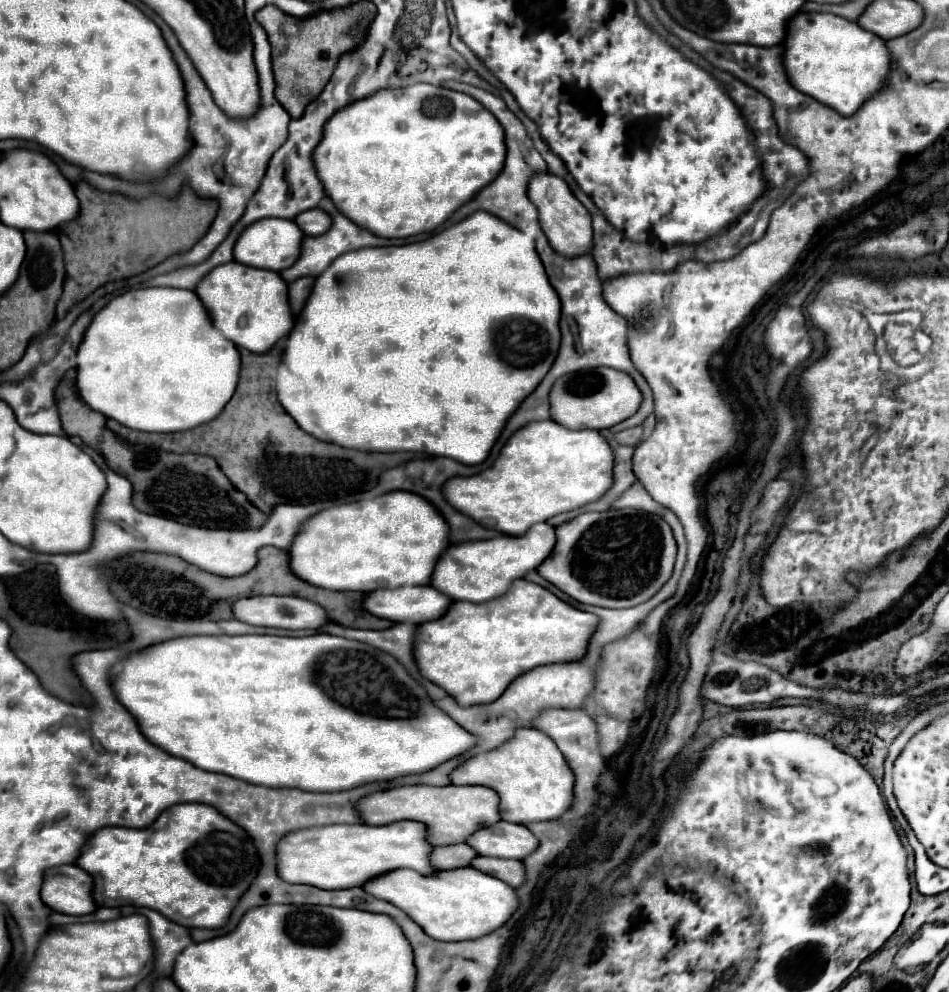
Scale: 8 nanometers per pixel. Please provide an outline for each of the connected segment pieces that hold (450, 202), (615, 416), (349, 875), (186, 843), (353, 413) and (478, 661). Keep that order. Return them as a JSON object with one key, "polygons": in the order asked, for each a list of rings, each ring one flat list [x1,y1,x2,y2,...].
{"polygons":[[[432,84,380,90,374,98,346,106,342,114,330,118,322,146,314,150,314,166,318,166,322,182,326,182,326,194,358,226,366,226,366,230,382,238,408,238,434,232,502,172,504,160,504,134,494,114,472,96]],[[594,368,594,370,566,374,558,378,558,382,554,382,550,390,552,420,574,430,612,428,618,422,636,414,640,404,642,404,642,392,638,390,630,374,614,370,614,368]],[[402,820,386,826,370,826,370,824,338,824,338,826,320,826,318,830,298,830,298,834,290,834,282,846,278,846,278,874,286,878,290,884,310,884,322,890,348,890,364,886,368,880,388,874,398,868,410,868,424,876,436,874,438,870,430,862,434,846,428,842,428,830,422,822]],[[176,804,168,810,162,812,162,816,158,816,158,820,148,826,148,828,142,828,142,830,134,830,134,828,106,828,106,830,100,830,98,834,94,834,94,838,90,838,90,842,86,842,86,850,82,850,82,858,78,858,78,862,88,874,92,874,94,878,94,898,100,906,126,906,126,904,132,904,132,906,146,906,146,908,152,908,156,912,160,912,162,916,166,916,168,920,184,926,184,928,222,928,234,906,238,904,238,900,246,894,246,890,252,886,252,882,256,880,258,876,258,870,262,866,262,860,260,860,260,854,258,854,258,848,256,844,252,842,252,838,248,836,248,832,244,828,240,828,238,824,234,824,230,818,226,818,224,814,220,814,214,806,208,806,208,804]],[[474,212,466,220,442,230,424,242,352,250,338,256,324,270,324,274,316,278,314,290,302,314,298,314,296,326,286,340,286,352,278,366,278,400,284,410,298,422,298,426,302,426,304,432,312,434,318,440,364,452,426,452,476,466,488,458,508,418,518,410,524,398,536,390,536,386,552,368,562,340,560,306,560,298,544,272,534,240,486,212]],[[522,578,522,582,514,582,514,586,510,586,510,594,506,594,506,598,498,598,498,602,486,602,486,606,454,602,446,618,418,626,414,658,422,670,422,676,444,688,452,698,456,698,460,706,490,704,504,694,510,682,514,682,520,674,530,672,532,668,582,660,598,624,598,616,582,612,554,596,550,590,538,584,530,584]]]}

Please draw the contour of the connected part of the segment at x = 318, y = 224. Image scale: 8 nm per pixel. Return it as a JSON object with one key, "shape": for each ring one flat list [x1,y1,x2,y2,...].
{"shape":[[320,208,306,210,306,214,298,214,298,218,296,218,294,222,304,230,306,236,324,234,324,232,330,230,330,226,332,226,330,214,326,214,326,212,320,210]]}

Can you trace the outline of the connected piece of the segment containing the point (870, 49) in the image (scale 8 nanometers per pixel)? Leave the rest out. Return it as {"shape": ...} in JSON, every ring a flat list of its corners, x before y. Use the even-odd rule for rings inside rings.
{"shape":[[802,12,798,18,794,18,794,22,790,22,790,42,786,42,786,72,790,72,790,80,800,92,818,98,818,102,834,108,842,116,854,116,868,98,884,90,888,86,890,70,892,54,886,42,876,34,860,28,856,22,850,22,836,14,816,12]]}

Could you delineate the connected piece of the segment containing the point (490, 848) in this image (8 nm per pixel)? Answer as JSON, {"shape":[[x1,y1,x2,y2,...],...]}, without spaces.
{"shape":[[502,820,486,830,480,830,480,834,474,834,468,844,474,846,480,856,524,860,538,848,538,838,530,834,526,826]]}

